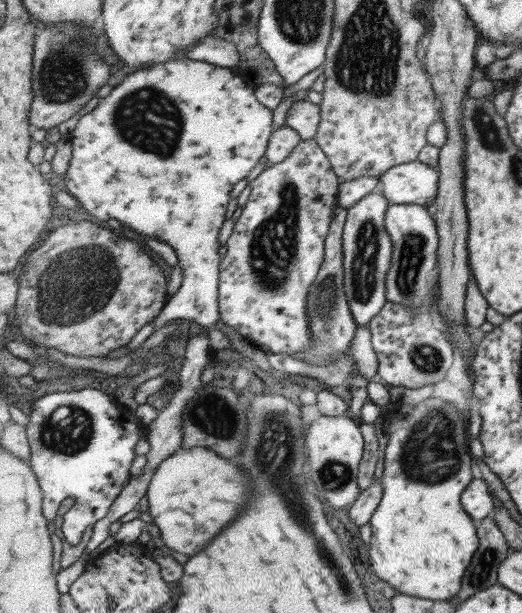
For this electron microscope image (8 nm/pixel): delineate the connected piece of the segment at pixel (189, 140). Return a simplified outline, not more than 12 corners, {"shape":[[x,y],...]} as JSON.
{"shape":[[230,69],[130,74],[51,162],[175,250],[156,319],[221,320],[220,231],[274,111]]}

